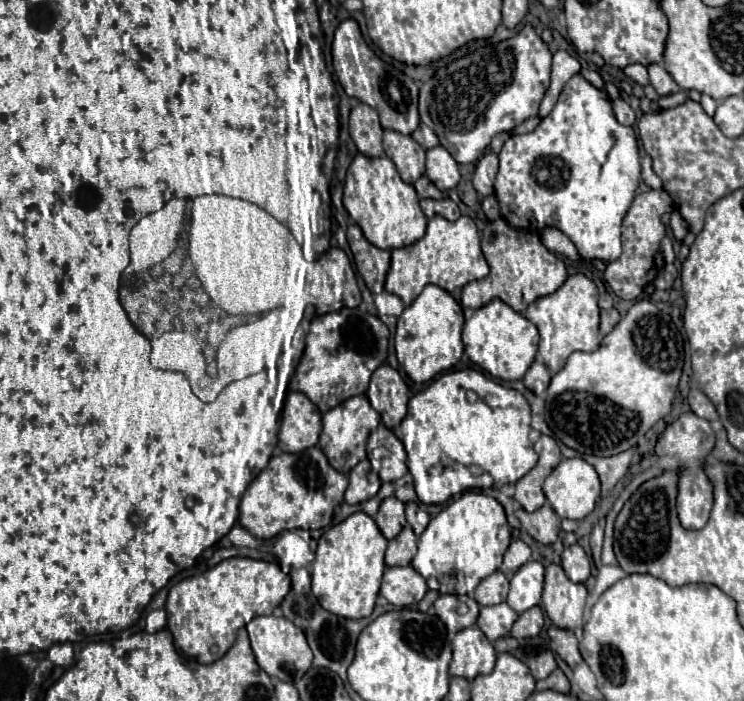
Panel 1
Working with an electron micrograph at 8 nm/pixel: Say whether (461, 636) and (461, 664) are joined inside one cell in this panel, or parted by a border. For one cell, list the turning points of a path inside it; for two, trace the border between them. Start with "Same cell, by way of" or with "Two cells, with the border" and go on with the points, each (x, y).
Same cell, by way of (464, 650)

